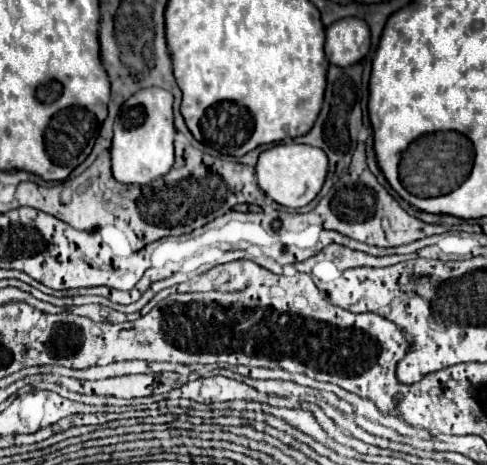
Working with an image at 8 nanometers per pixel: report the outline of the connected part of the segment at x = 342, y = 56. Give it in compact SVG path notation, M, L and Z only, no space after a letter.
M345 17L327 27L325 55L331 65L349 67L369 51L369 27L363 19Z

